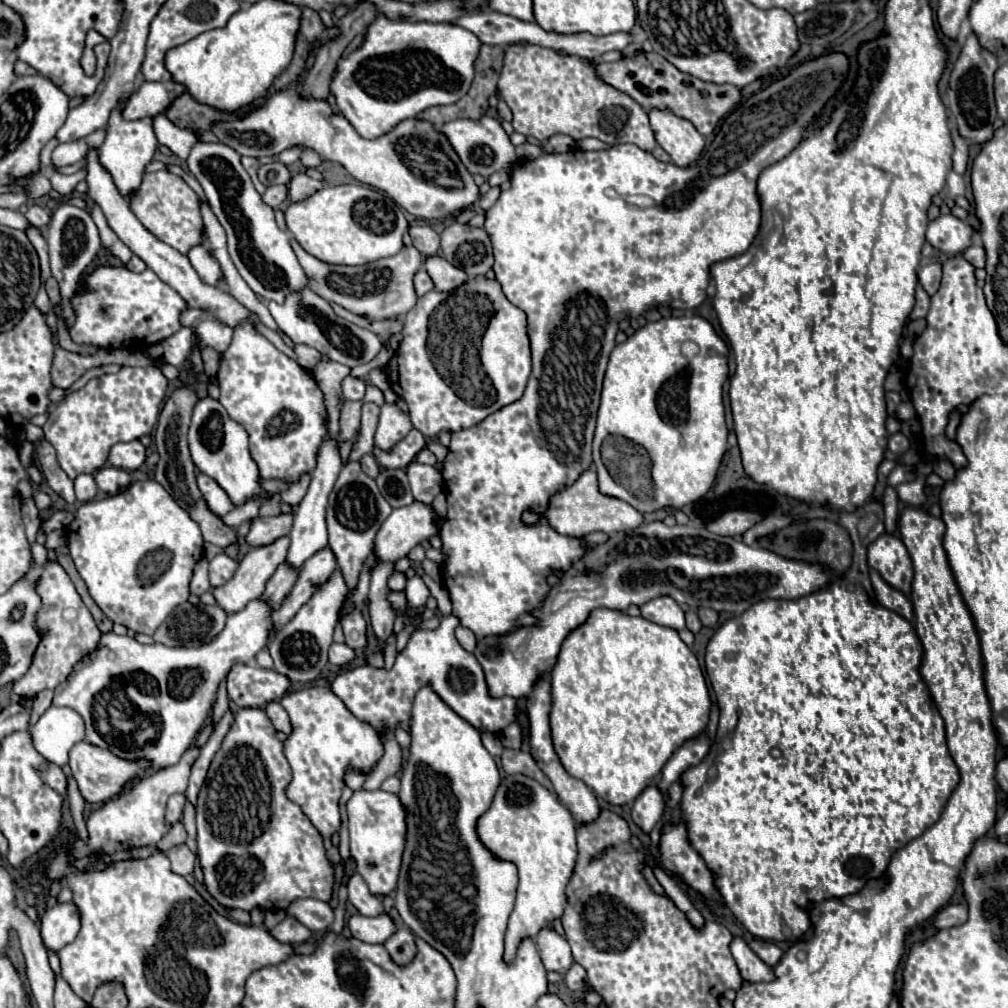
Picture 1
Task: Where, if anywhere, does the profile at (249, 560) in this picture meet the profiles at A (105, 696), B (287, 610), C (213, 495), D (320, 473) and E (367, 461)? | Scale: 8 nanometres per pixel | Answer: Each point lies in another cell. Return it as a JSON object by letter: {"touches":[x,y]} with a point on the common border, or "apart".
{"A":{"touches":[244,606]},"B":"apart","C":"apart","D":{"touches":[288,547]},"E":"apart"}

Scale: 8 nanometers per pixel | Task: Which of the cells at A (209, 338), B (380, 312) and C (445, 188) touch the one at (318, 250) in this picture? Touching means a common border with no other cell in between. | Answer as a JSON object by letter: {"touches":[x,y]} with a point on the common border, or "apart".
{"A":"apart","B":{"touches":[340,264]},"C":{"touches":[387,194]}}

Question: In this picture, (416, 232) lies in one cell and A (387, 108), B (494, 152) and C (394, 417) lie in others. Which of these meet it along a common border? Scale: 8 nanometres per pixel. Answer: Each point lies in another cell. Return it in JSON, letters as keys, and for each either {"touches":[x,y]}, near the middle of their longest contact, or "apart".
{"A":"apart","B":"apart","C":"apart"}

